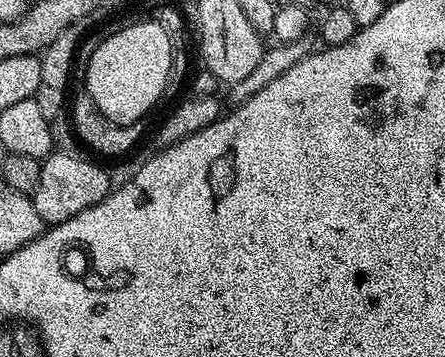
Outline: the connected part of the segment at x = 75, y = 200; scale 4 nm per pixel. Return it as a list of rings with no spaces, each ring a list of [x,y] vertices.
[[[74,152],[69,156],[50,153],[41,162],[39,184],[31,195],[35,204],[35,212],[39,212],[42,223],[57,226],[60,222],[71,220],[71,216],[79,216],[79,212],[87,212],[95,204],[102,202],[111,193],[109,174],[92,157],[80,158],[80,153]]]

